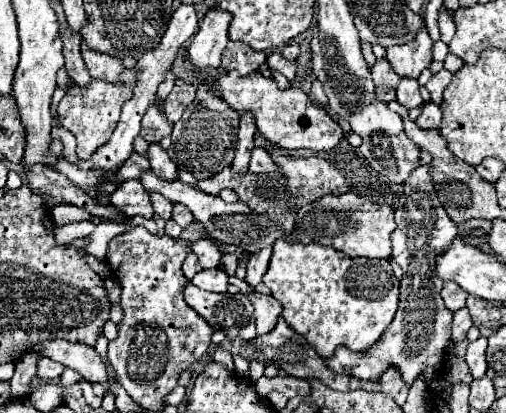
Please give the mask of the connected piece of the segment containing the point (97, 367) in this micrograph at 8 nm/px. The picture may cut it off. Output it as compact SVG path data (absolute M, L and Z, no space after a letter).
M54 339L54 341L36 343L36 345L32 345L30 351L38 353L42 357L50 357L52 361L62 363L64 367L70 367L70 369L78 371L90 383L102 383L106 387L106 391L110 391L108 379L106 379L106 369L104 369L100 355L96 353L96 349L90 349L88 345L82 345L82 343Z

